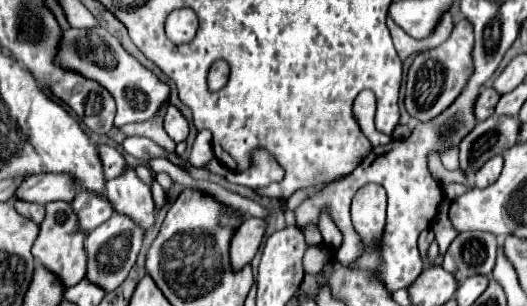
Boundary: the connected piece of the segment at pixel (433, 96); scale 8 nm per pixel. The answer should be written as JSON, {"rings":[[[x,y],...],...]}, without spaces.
{"rings":[[[461,20],[455,24],[447,42],[443,42],[437,48],[419,52],[415,56],[407,74],[407,92],[405,92],[407,112],[421,122],[433,120],[455,102],[455,98],[467,86],[471,74],[473,74],[473,28],[467,20]]]}

